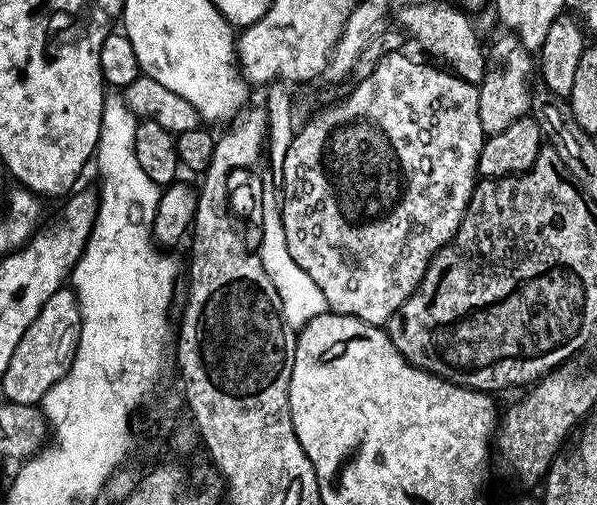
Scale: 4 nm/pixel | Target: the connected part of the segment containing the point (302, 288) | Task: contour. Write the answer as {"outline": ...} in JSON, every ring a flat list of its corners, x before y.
{"outline":[[266,192,264,194,260,225,263,240,256,253,262,259,262,267,268,280,272,280,272,284,280,296,284,320,295,332,303,330,308,324,308,320,327,313,328,307,324,300,324,292,320,292,320,288,316,288,316,280,312,280,312,276,308,276,308,272,304,272,304,268,300,268,300,264,296,264,296,260,292,260,292,252,288,252,288,240,284,240,282,207,277,193]]}

